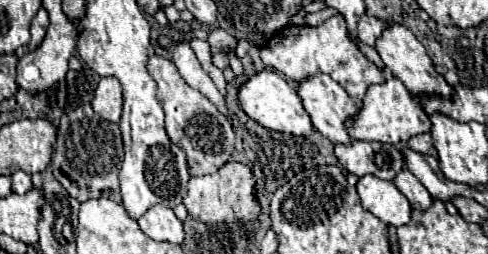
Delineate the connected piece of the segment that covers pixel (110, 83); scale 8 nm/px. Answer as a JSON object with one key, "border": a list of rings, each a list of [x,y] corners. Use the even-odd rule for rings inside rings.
{"border":[[[113,76],[101,78],[95,96],[91,100],[93,110],[109,122],[119,122],[121,110],[123,110],[123,96],[121,96],[121,84]]]}

